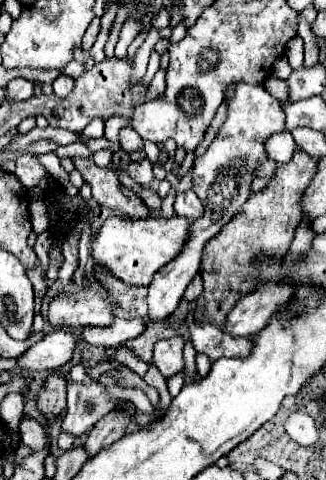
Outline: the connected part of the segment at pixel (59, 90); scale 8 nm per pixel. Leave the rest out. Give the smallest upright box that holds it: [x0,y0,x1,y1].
[53,74,75,98]

